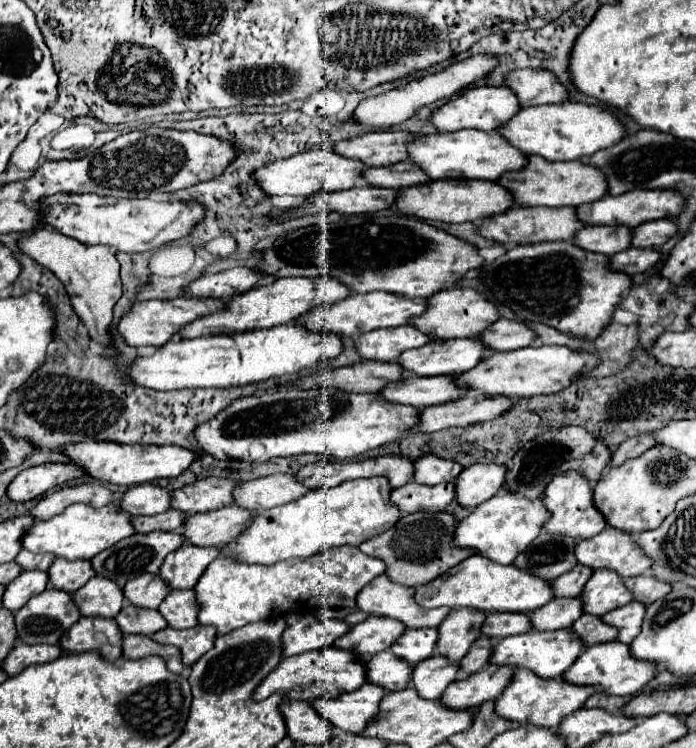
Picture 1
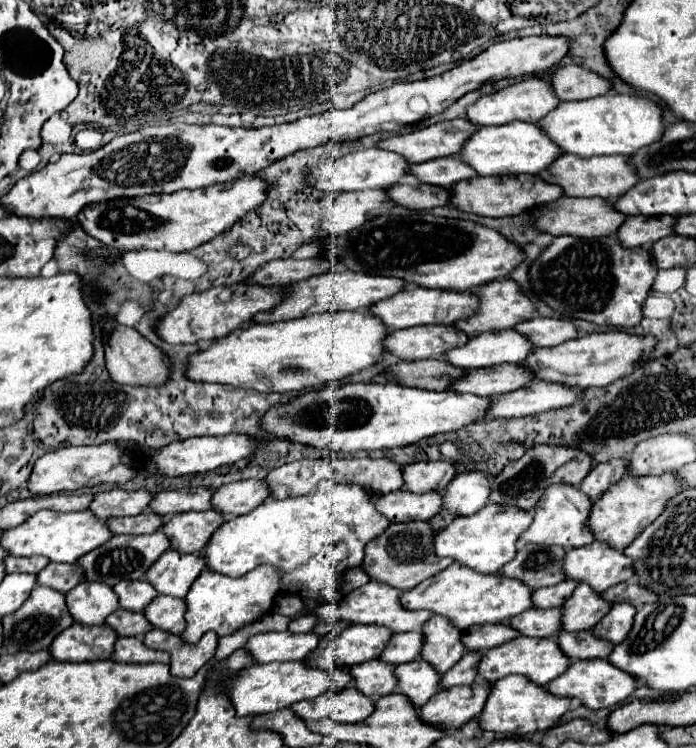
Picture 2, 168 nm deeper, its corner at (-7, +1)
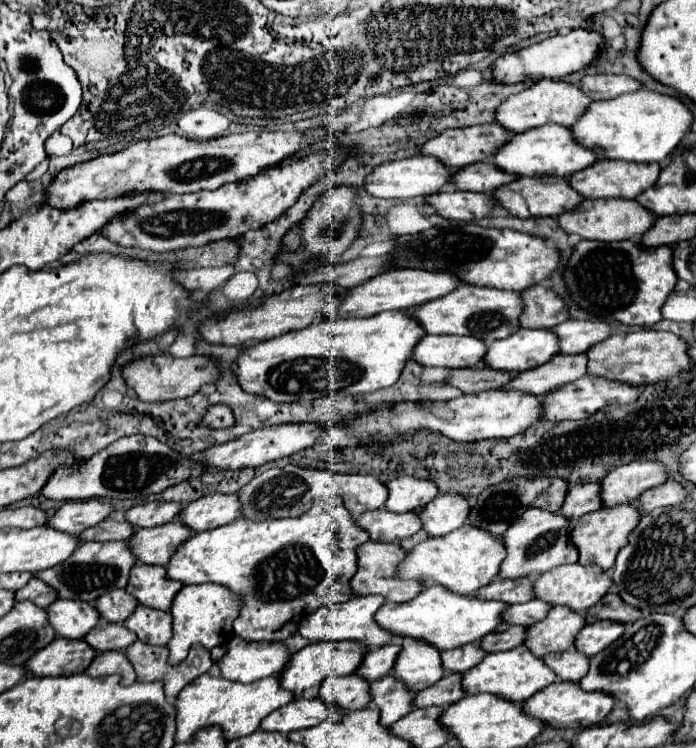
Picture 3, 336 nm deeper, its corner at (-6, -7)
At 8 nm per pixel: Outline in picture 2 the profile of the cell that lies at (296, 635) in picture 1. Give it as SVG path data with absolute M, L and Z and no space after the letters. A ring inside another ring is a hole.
M265 632L249 638L245 648L251 652L257 664L267 662L289 662L289 660L305 660L317 646L309 646L311 642L319 644L321 636L315 632L293 634L285 632Z

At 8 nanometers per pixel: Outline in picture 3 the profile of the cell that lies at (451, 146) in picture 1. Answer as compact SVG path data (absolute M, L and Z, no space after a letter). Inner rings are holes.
M546 124L522 134L514 134L512 140L502 146L494 156L490 156L490 162L502 168L504 172L512 172L516 176L562 176L568 178L580 168L588 168L600 158L600 154L592 152L590 148L578 144L570 132L570 128L560 124Z

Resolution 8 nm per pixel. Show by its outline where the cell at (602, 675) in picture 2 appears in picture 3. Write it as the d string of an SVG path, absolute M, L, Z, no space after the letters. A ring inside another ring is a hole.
M554 682L546 686L542 692L530 696L530 700L522 704L522 708L528 716L538 718L552 728L590 728L602 722L604 716L614 708L614 698L606 696L604 692L584 692L578 684Z

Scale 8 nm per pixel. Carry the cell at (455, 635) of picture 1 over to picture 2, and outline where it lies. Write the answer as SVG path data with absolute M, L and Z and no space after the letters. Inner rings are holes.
M431 616L429 622L423 626L423 636L425 644L421 650L421 658L433 664L435 670L441 674L453 668L467 652L467 648L463 648L459 640L463 632L455 632L455 628L451 628L451 624L443 620L443 616Z

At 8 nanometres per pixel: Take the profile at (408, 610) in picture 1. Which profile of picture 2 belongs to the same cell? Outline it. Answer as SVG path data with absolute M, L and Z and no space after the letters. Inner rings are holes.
M371 580L369 584L357 588L351 592L351 596L345 596L341 604L321 604L317 606L315 614L319 614L319 618L323 622L339 622L339 620L349 620L353 624L383 624L387 628L391 628L393 632L419 632L423 628L423 624L431 618L431 612L407 612L403 608L403 604L399 604L399 596L403 592L389 586L389 584L381 584L377 580Z

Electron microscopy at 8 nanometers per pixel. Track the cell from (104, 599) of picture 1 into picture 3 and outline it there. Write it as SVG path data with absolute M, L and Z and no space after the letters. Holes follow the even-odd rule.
M58 598L46 608L46 612L48 612L48 620L56 636L70 638L70 640L84 638L86 632L94 628L94 624L100 618L98 610L92 604L80 602L80 600Z

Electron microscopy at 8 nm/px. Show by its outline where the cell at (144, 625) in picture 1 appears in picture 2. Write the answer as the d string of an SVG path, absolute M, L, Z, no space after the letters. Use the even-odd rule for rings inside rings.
M123 608L115 610L105 620L119 636L143 636L151 630L149 620L143 616L143 612L127 612Z

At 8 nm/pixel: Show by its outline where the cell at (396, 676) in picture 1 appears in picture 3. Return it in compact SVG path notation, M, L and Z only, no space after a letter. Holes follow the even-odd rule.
M342 676L342 678L326 678L320 688L320 700L330 708L338 706L338 710L362 710L370 704L366 680L358 676Z

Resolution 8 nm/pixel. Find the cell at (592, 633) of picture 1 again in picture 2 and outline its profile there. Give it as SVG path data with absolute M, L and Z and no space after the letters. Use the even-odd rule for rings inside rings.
M591 630L583 632L561 632L559 634L559 646L561 650L571 658L607 658L611 654L613 644L607 644L607 640L595 640L595 634Z

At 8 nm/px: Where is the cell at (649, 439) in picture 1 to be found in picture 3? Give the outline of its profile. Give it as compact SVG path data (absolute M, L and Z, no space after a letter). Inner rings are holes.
M576 484L568 488L564 504L558 512L562 512L562 516L568 516L570 522L576 522L580 516L598 508L602 508L600 484Z

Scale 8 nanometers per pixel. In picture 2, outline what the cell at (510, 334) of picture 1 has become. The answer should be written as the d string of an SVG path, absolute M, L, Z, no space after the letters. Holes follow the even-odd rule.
M531 318L513 328L515 332L523 332L527 340L535 346L557 346L561 342L577 338L577 330L569 320L555 318Z

